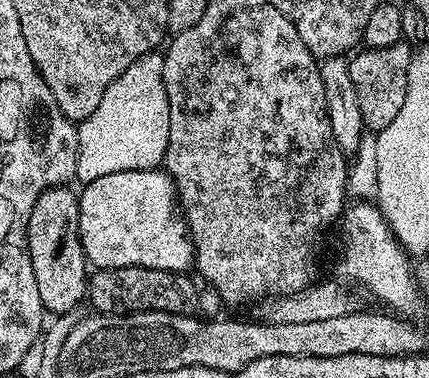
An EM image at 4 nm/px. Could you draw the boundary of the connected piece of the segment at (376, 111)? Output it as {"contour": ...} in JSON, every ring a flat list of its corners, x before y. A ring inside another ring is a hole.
{"contour":[[401,39,393,46,364,47,362,51,356,51,350,57,349,78,353,78,353,90,357,90,357,106,361,106,363,127,368,133,377,134,385,130,385,126,389,126,389,122,397,118,401,106,405,106,407,76,411,72,413,48,407,40]]}

